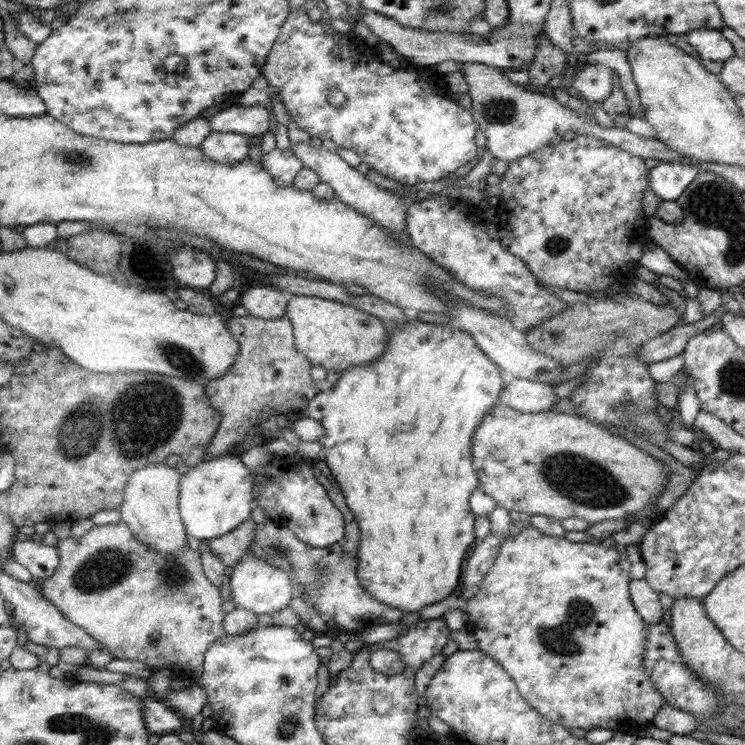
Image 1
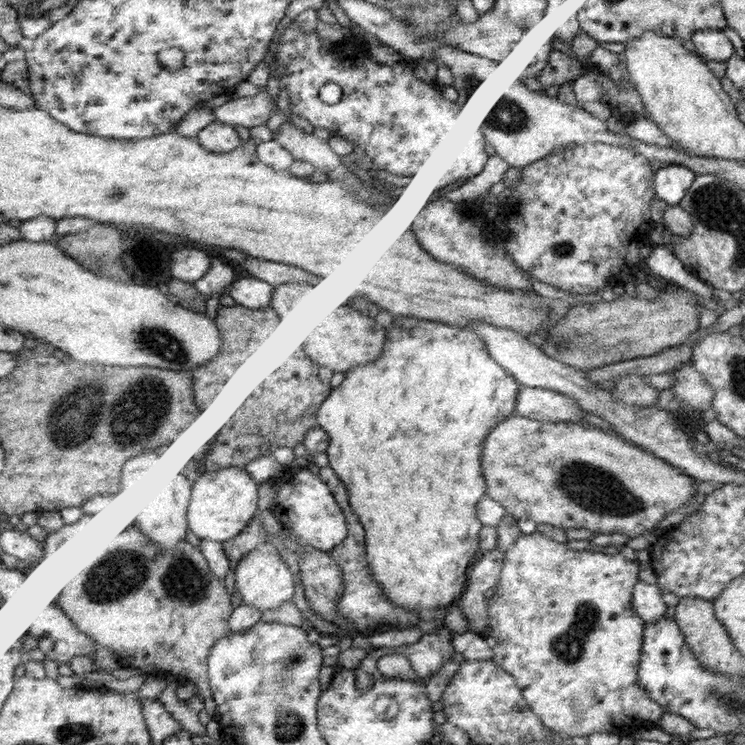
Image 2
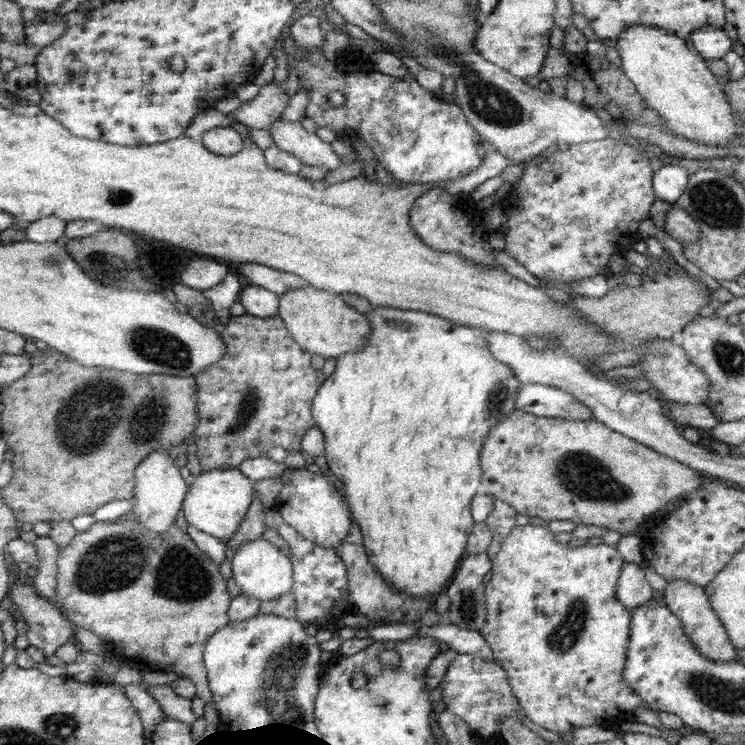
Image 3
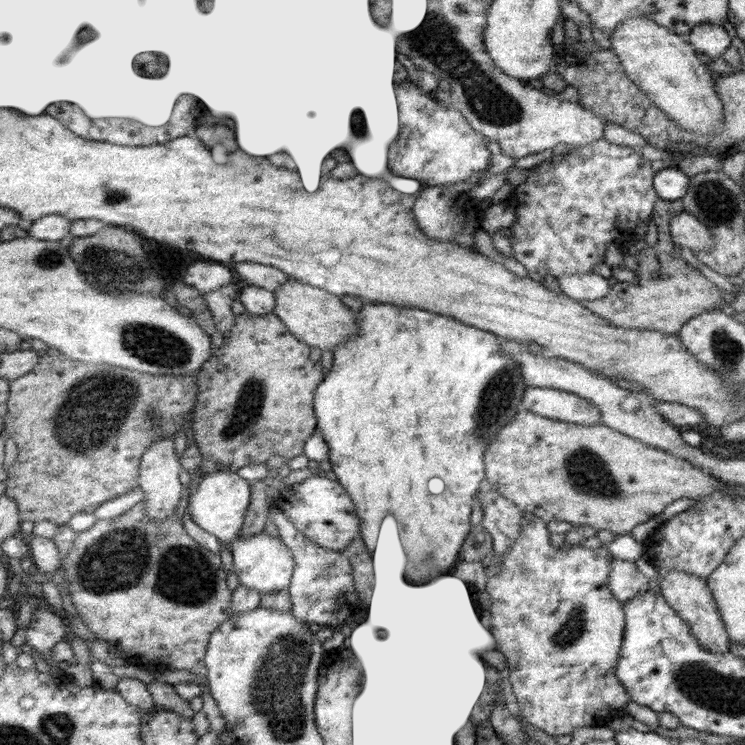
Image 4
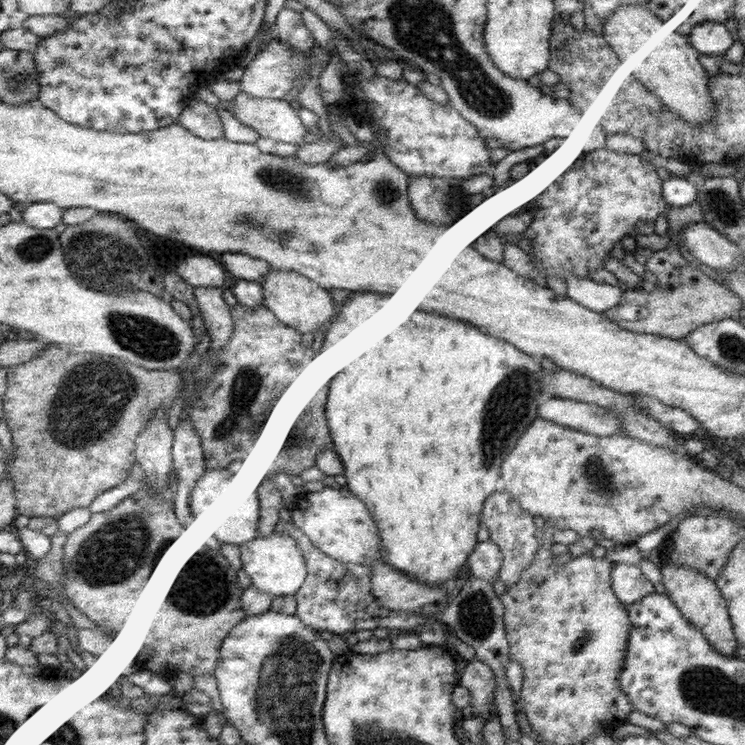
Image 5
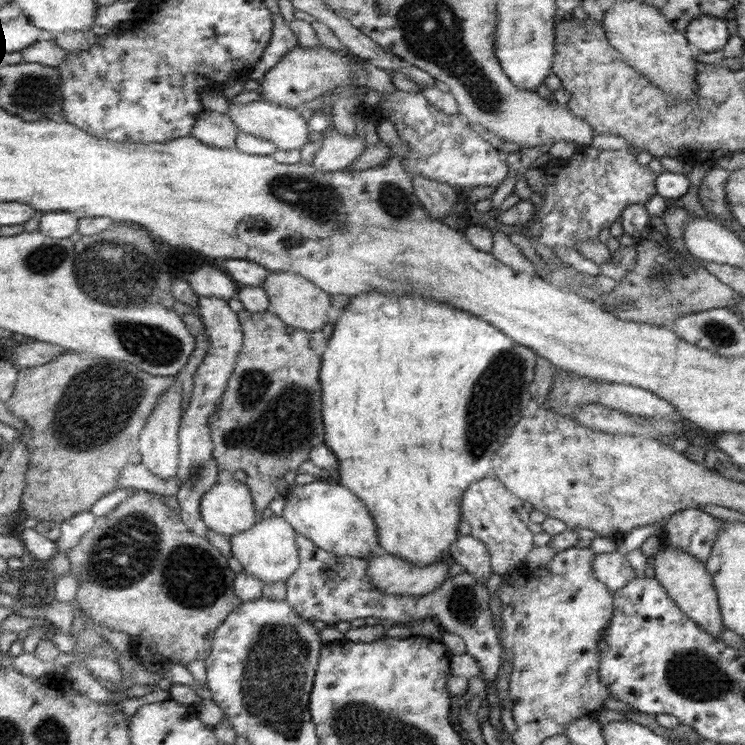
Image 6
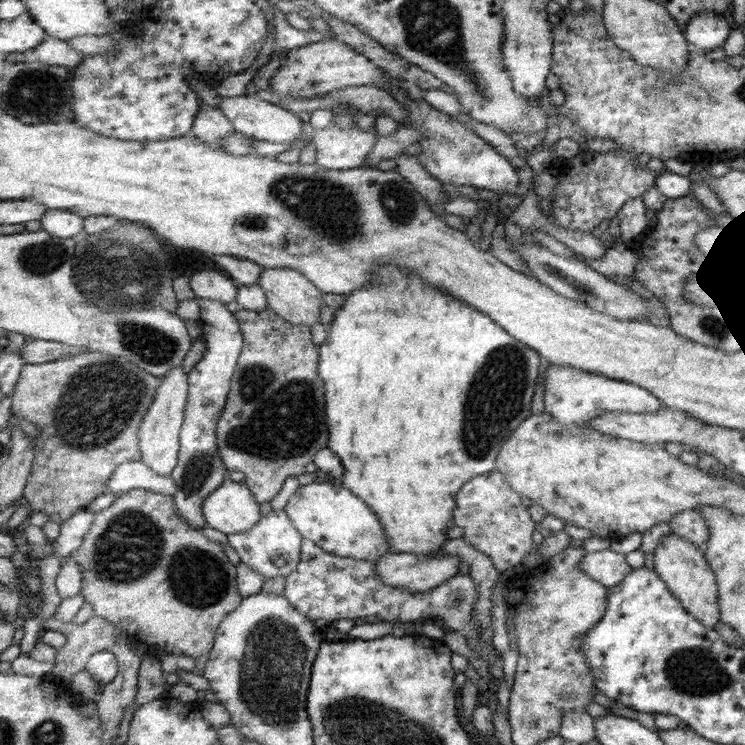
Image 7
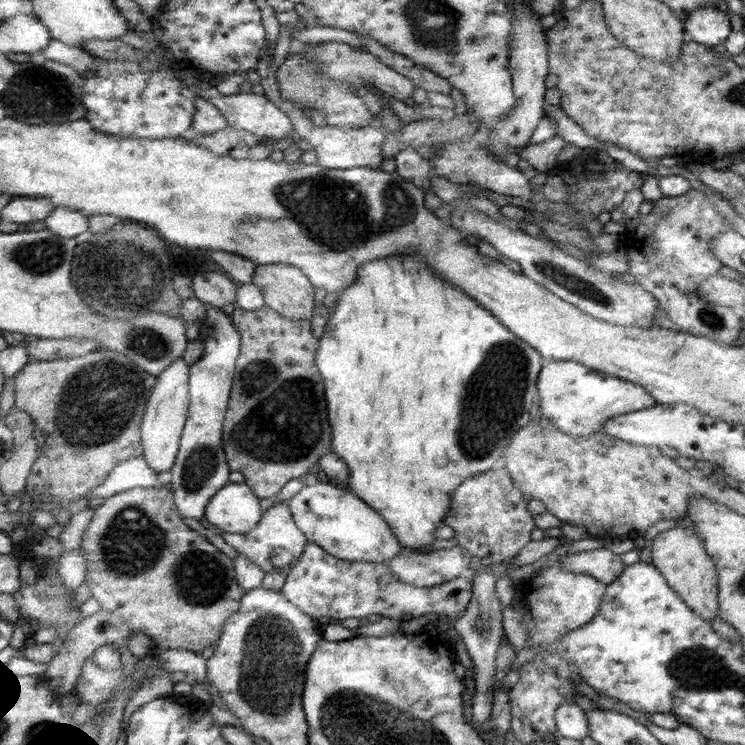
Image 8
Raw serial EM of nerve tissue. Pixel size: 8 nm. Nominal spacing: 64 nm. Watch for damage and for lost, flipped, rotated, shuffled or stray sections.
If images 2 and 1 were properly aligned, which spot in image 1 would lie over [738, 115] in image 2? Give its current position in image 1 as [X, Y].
[737, 114]

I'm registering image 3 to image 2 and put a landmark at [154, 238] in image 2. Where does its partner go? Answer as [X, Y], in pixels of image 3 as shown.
[161, 244]

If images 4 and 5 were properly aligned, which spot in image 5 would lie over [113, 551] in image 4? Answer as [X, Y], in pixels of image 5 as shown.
[107, 546]

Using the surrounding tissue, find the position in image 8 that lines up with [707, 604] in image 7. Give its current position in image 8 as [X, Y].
[707, 604]

